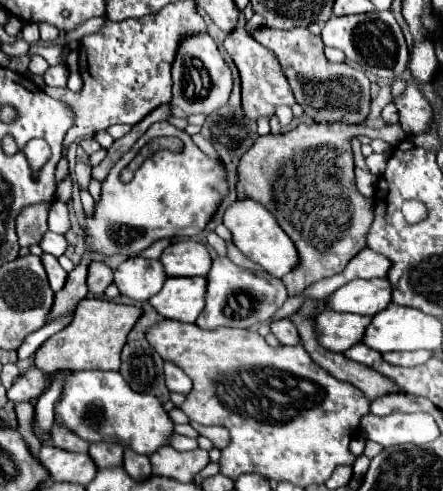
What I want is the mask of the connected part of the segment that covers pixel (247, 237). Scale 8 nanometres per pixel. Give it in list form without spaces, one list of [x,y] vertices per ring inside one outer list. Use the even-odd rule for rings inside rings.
[[[249,198],[233,202],[223,216],[223,224],[231,230],[233,234],[233,244],[253,262],[261,264],[271,276],[283,278],[287,272],[291,272],[299,264],[299,252],[291,238],[283,232],[283,228],[277,224],[275,216],[267,210],[261,208],[259,202],[253,202]]]

